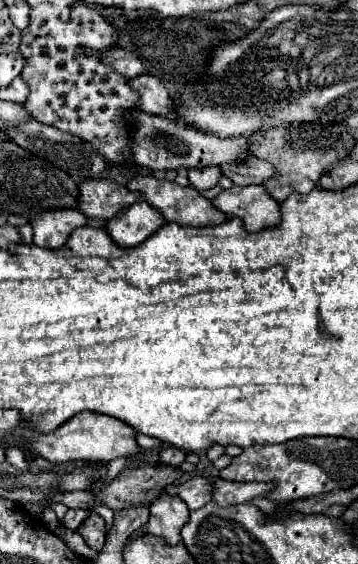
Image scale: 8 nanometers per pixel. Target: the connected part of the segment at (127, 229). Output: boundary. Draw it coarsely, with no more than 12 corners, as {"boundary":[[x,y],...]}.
{"boundary":[[138,200],[106,224],[116,244],[144,242],[164,220]]}

